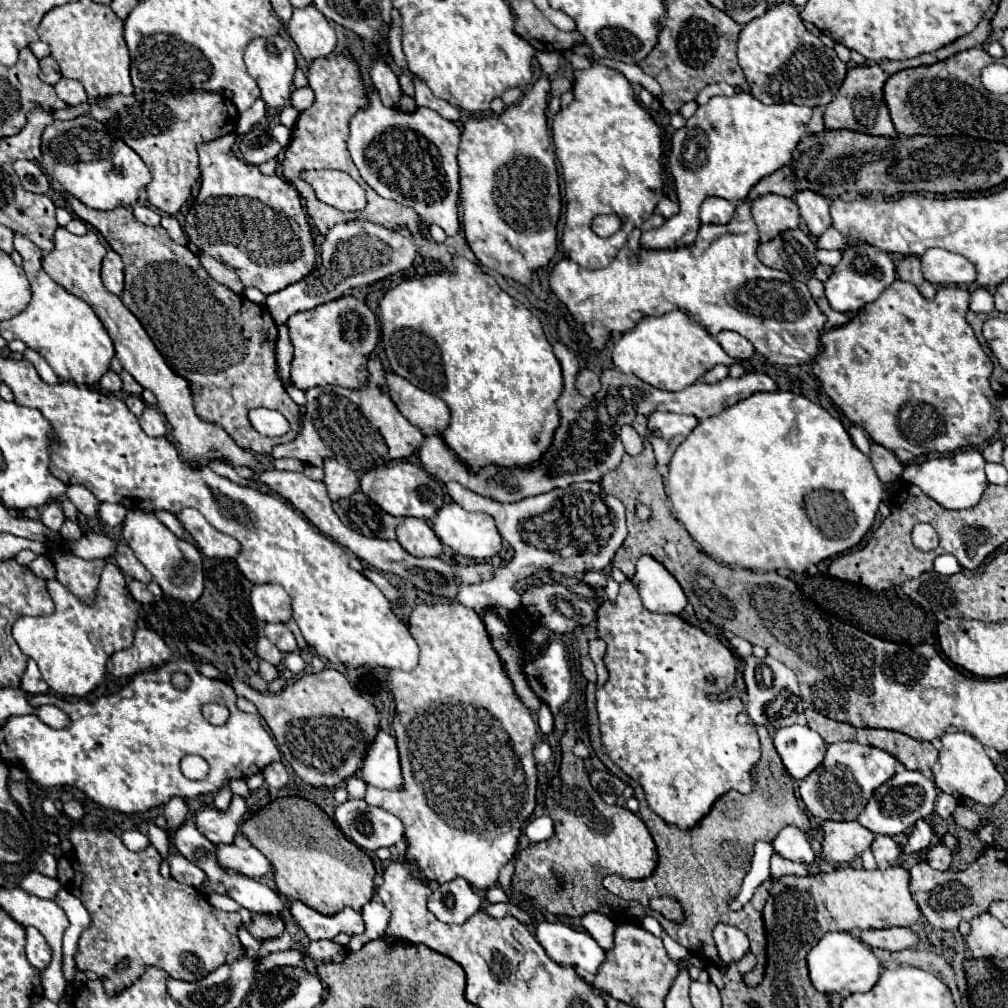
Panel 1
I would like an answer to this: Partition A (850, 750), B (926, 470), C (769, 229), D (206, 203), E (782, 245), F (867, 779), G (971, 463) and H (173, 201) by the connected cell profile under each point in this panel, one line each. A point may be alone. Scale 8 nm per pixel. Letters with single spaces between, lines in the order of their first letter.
A F
B G
C
D
E
H

